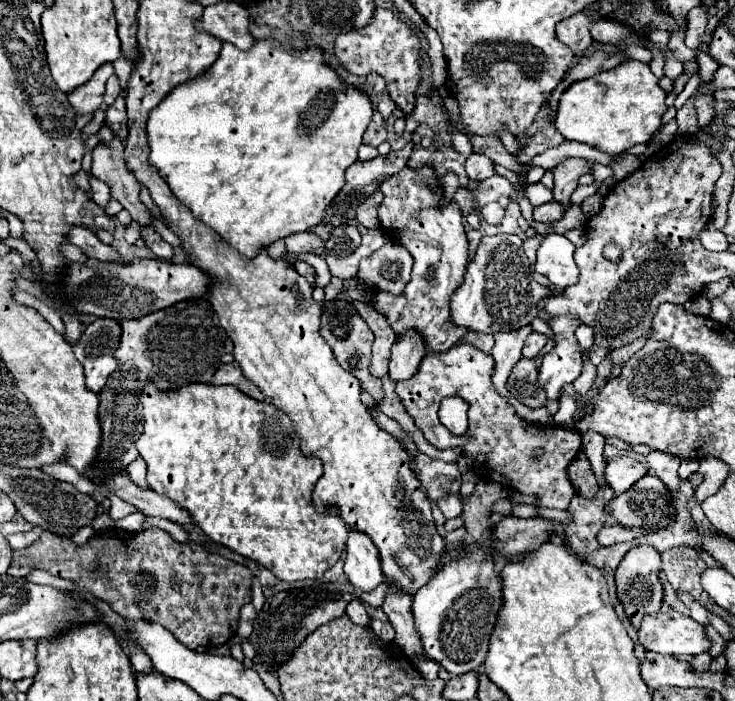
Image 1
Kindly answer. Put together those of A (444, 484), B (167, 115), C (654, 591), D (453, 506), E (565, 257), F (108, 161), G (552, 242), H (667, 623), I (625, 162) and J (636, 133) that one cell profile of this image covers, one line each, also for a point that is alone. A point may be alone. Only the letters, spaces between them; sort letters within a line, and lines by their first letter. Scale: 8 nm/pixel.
A
B
C
D
E G
F
H
I
J

